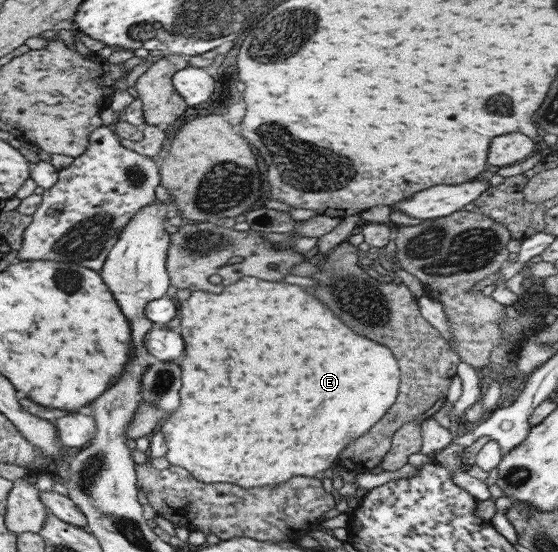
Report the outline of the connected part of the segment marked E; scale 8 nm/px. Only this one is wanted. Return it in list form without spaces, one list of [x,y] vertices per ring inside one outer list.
[[[244,276],[234,285],[228,285],[218,295],[206,291],[193,291],[186,301],[180,302],[180,335],[184,339],[184,353],[186,359],[182,361],[182,391],[180,391],[180,411],[170,415],[170,419],[160,422],[157,431],[164,434],[166,442],[165,458],[173,466],[184,468],[194,479],[202,483],[232,483],[244,489],[250,487],[264,487],[264,485],[278,485],[288,481],[290,477],[314,477],[316,473],[328,469],[332,461],[344,451],[344,447],[364,435],[376,421],[386,413],[386,409],[394,403],[398,395],[400,379],[397,359],[390,355],[388,347],[382,347],[374,341],[368,341],[348,327],[344,327],[322,303],[318,303],[312,295],[296,285],[276,283],[276,281],[260,281],[254,276]]]

